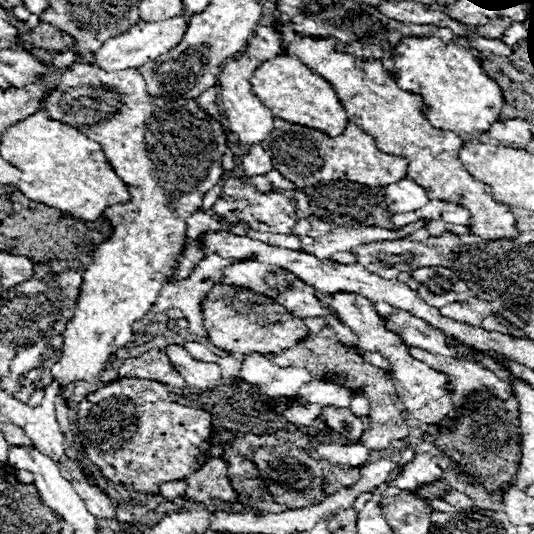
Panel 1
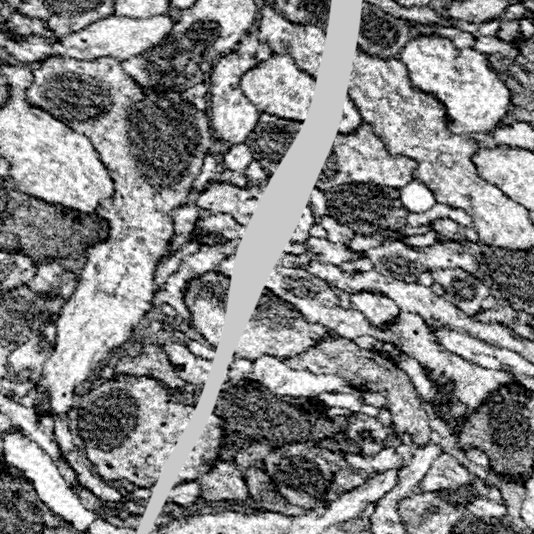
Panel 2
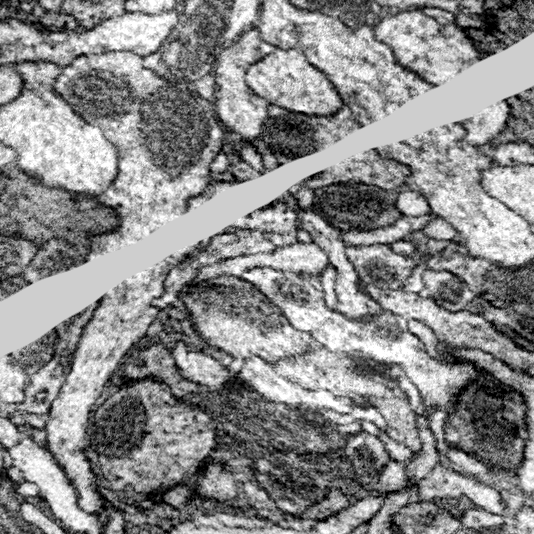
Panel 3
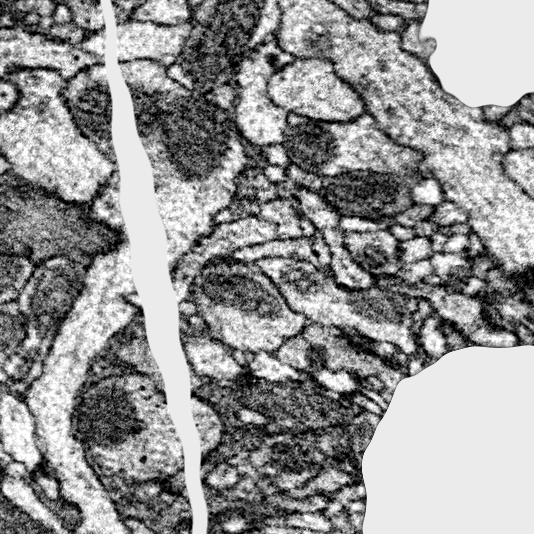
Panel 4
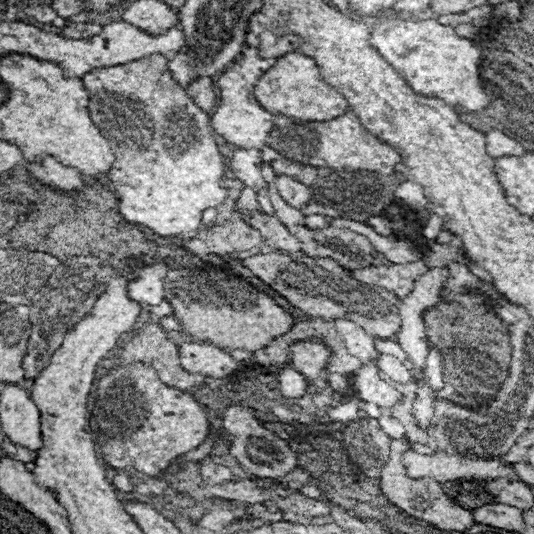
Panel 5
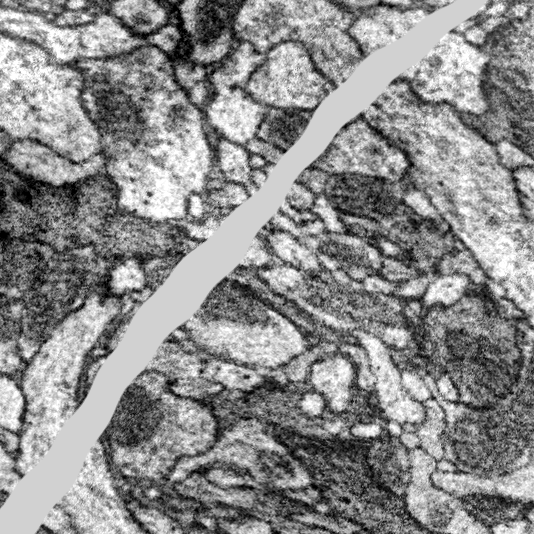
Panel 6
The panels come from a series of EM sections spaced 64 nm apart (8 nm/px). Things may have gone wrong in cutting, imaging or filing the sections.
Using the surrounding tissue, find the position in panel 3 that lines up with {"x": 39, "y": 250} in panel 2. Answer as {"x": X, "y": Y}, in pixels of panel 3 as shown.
{"x": 36, "y": 235}

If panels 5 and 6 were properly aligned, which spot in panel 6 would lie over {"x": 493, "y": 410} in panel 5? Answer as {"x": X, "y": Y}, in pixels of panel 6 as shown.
{"x": 505, "y": 421}

